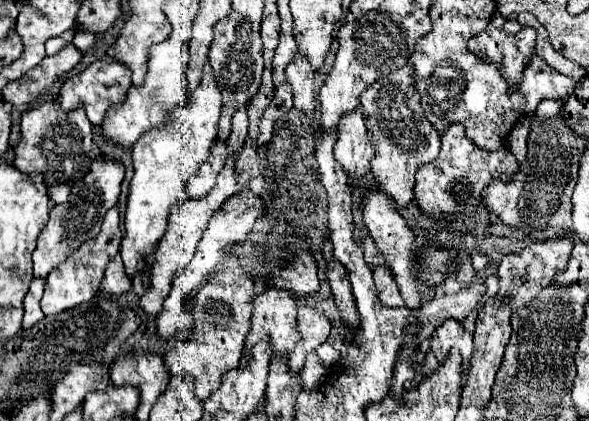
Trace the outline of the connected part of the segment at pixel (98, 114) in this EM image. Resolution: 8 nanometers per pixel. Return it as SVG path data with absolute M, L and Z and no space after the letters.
M104 56L96 62L92 62L84 72L80 72L78 76L72 76L70 80L64 82L62 90L60 90L60 108L64 112L76 110L80 104L84 104L84 110L90 118L90 122L94 126L100 126L110 110L112 104L122 104L126 100L126 92L130 88L130 70L126 70L126 66L114 62L110 56Z

